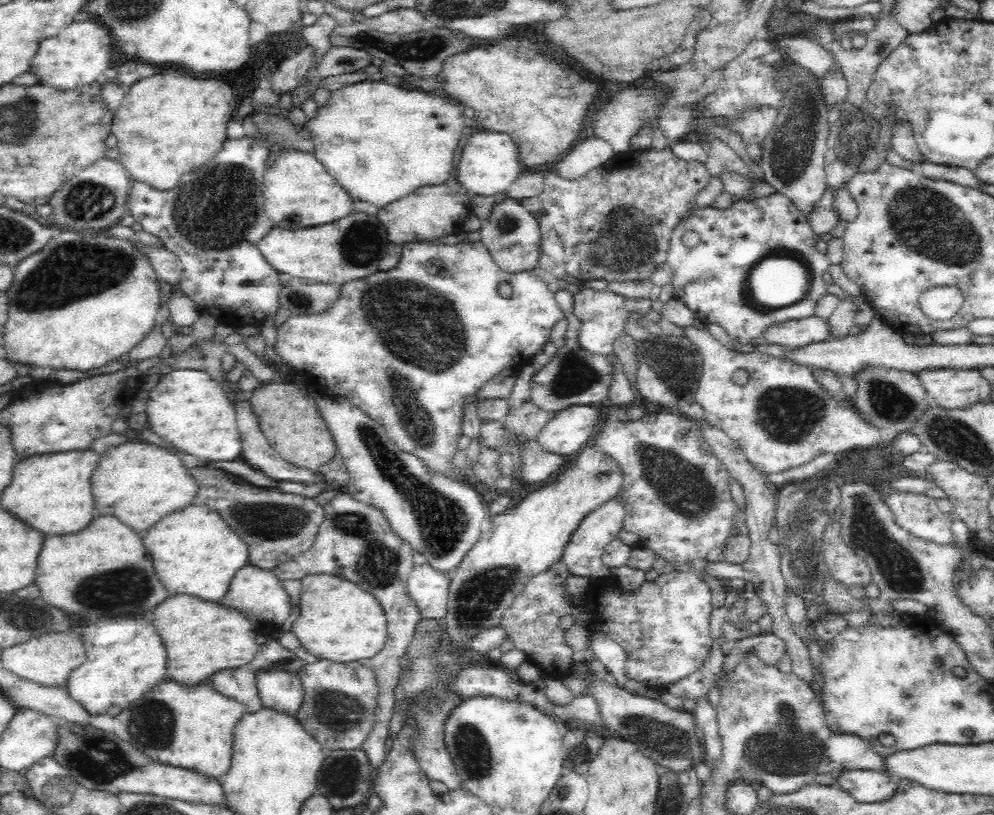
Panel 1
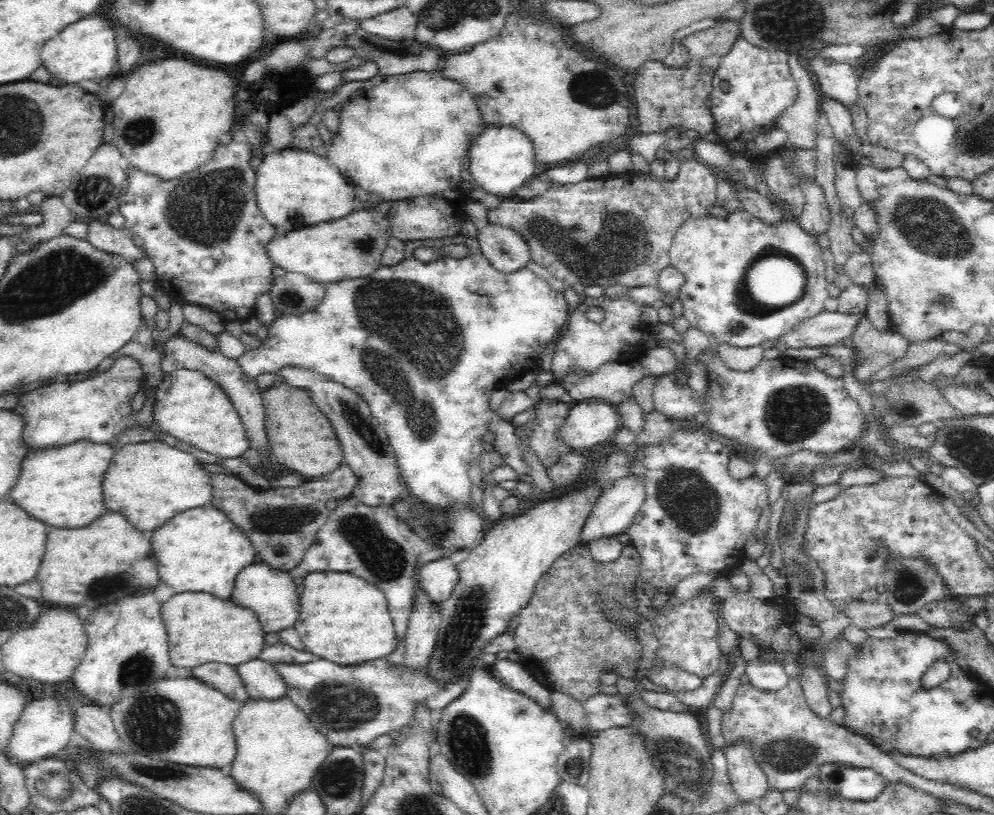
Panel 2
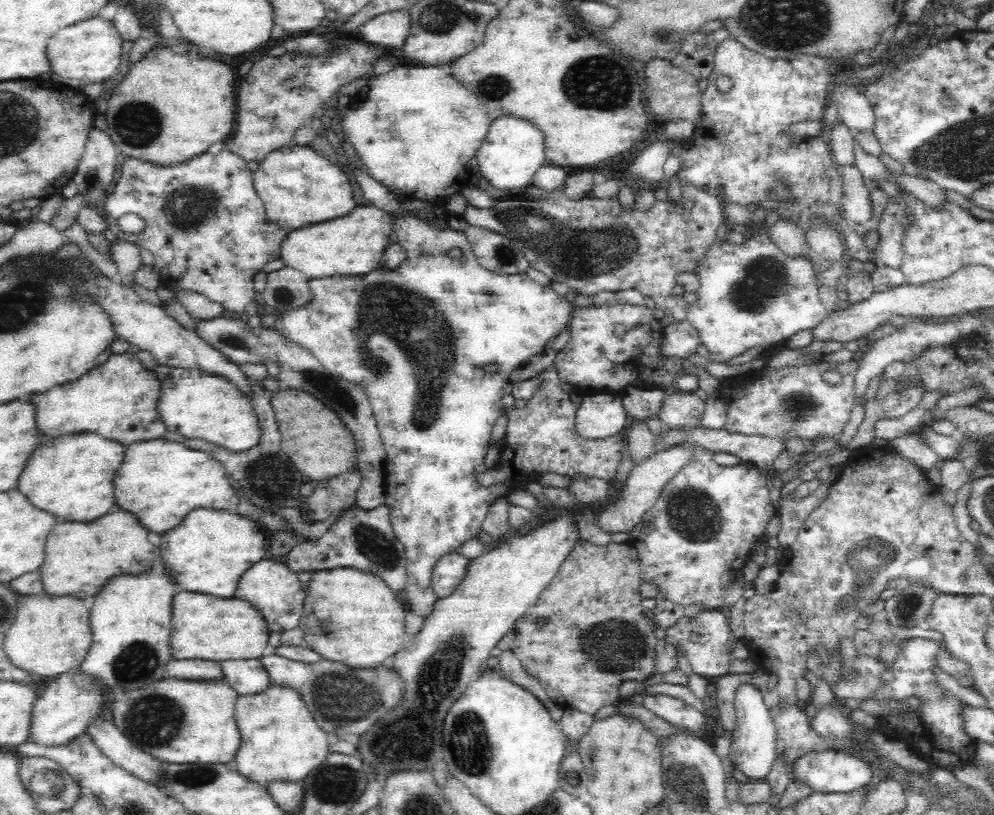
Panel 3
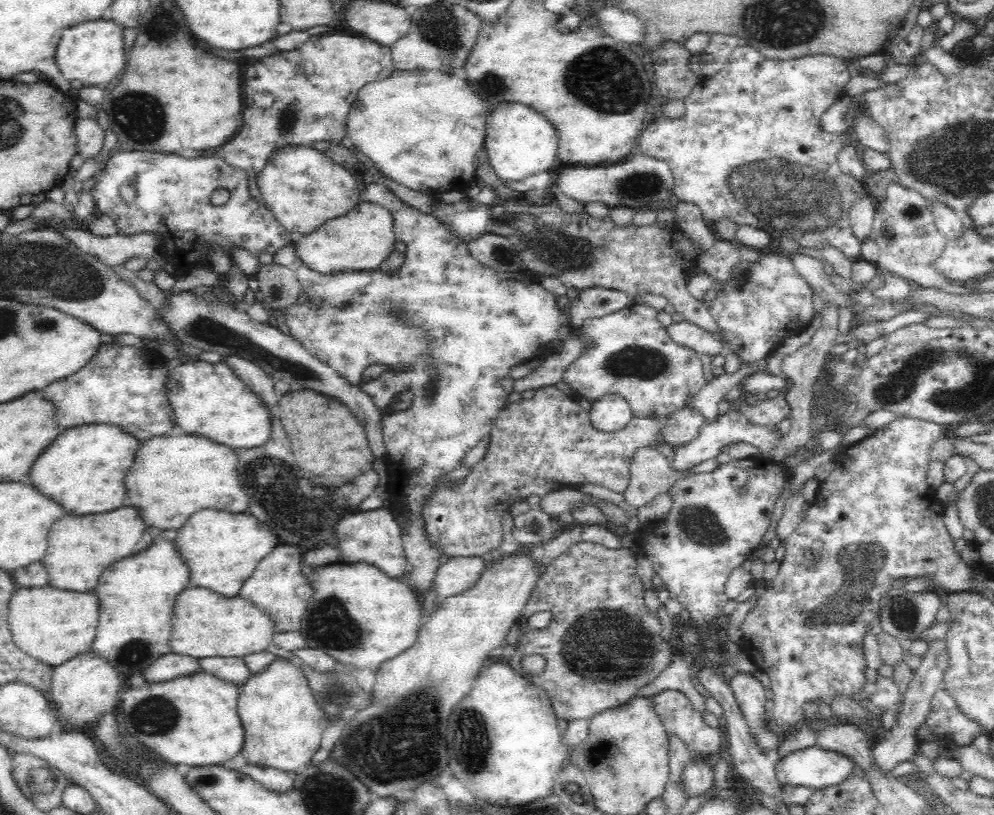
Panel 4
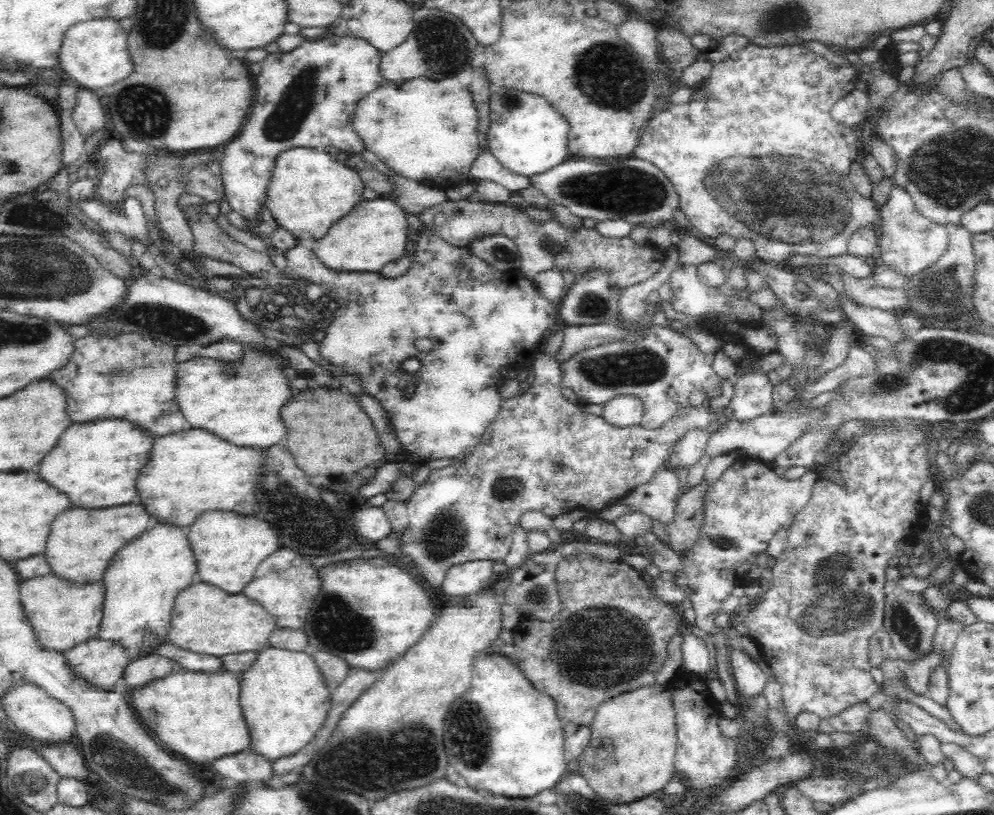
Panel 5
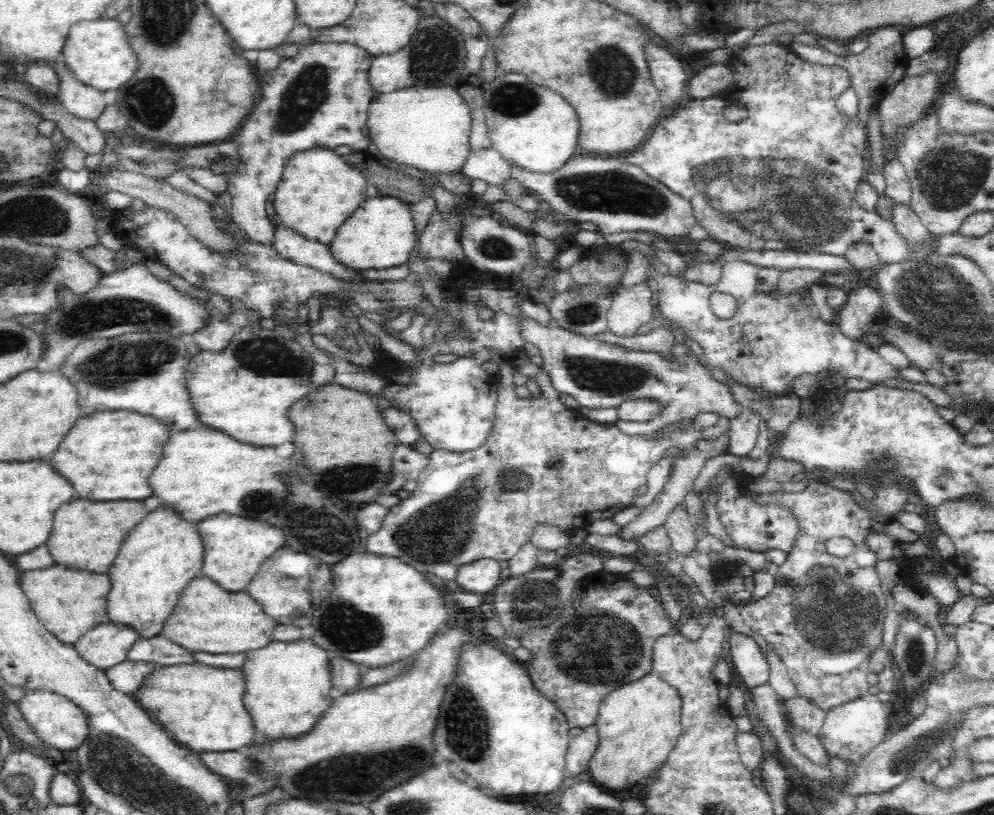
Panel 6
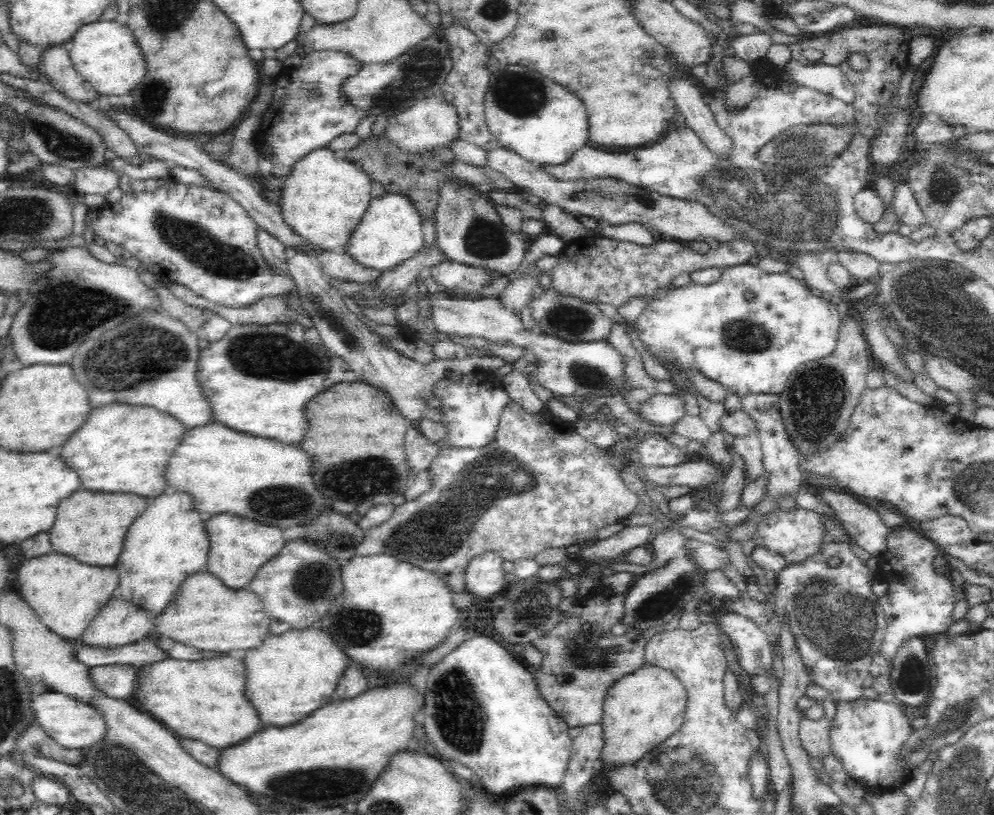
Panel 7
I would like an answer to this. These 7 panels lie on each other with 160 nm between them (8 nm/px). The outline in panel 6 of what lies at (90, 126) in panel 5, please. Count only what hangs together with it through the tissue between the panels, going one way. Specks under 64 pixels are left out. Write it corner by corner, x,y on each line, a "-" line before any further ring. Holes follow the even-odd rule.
59,59
53,66
60,75
60,92
55,99
65,108
65,112
80,120
98,120
107,106
103,92
76,80
63,59

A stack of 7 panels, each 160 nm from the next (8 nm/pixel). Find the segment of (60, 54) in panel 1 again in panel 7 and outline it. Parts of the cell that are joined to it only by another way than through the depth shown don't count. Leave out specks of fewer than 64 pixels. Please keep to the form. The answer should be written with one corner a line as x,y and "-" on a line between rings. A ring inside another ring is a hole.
98,19
83,24
74,33
67,48
77,72
87,83
94,85
100,94
108,96
128,94
132,86
140,82
140,76
144,76
144,58
136,48
136,40
132,32
128,32
128,28
120,22
121,19
116,21

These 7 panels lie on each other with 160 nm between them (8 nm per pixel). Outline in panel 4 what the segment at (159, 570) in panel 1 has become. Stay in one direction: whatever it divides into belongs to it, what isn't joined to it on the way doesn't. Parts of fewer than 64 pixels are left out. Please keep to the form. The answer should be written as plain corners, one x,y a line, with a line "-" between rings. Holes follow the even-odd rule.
212,508
192,514
190,520
178,529
173,544
188,567
190,584
208,588
226,598
238,596
242,582
252,574
260,560
279,545
278,536
254,516

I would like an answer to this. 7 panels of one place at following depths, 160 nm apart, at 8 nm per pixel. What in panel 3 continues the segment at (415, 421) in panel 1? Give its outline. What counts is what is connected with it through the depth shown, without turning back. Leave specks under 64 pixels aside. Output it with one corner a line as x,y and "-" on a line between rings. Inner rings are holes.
402,211
401,215
392,218
392,224
393,231
398,237
397,244
404,248
407,255
407,258
399,266
392,270
374,270
368,276
352,276
352,278
334,276
334,278
309,280
308,285
310,285
312,291
312,300
306,306
296,308
295,311
278,313
278,318
274,320
272,328
287,342
292,342
307,350
326,370
337,374
346,382
361,386
366,391
387,454
385,471
387,496
385,505
390,509
395,537
398,542
406,547
408,561
406,568
407,583
406,588
404,588
406,612
421,618
425,622
434,612
434,606
439,599
431,587
431,572
434,563
443,554
451,552
454,548
462,546
465,541
476,537
476,531
488,514
491,503
498,498
506,497
509,493
509,490
505,487
486,488
482,486
474,475
474,470
486,463
490,432
492,432
492,427
499,417
498,410
504,396
502,387
506,382
511,382
510,374
516,368
522,368
524,364
526,365
532,356
536,356
544,350
551,338
558,336
569,328
569,321
576,306
573,302
568,302
565,297
556,294
552,287
532,280
532,277
529,277
527,273
504,275
485,269
476,261
476,256
473,254
464,232
452,228
440,231
434,225
420,223
418,219
412,217
410,212
406,211
-
453,248
459,248
462,251
460,258
450,258
448,256
448,250

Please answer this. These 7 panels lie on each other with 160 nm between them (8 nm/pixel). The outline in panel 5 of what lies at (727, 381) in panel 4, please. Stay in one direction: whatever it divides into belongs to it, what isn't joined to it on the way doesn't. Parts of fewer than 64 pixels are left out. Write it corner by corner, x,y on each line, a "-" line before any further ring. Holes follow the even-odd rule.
536,354
534,356
534,381
523,392
519,393
516,398
508,398
502,400
500,410
496,418
488,425
483,438
474,447
474,450
465,455
465,462
460,465
448,466
441,470
434,469
426,480
415,488
414,493
408,501
389,500
383,504
383,511
386,513
390,524
392,525
392,532
400,532
400,552
409,556
416,564
417,573
424,574
424,578
420,576
423,585
426,588
432,588
434,592
442,594
443,580
445,572
449,566
468,562
471,560
490,560
497,562
504,559
508,554
513,536
513,530
519,524
520,515
527,510
541,510
548,517
555,517
570,509
594,509
596,512
606,504
610,504
614,499
626,494
633,486
638,483
643,483
652,476
652,473
658,468
667,465
669,458
669,451
674,442
676,442
689,428
704,428
711,429
716,423
717,414
709,410
707,401
702,406
692,406
688,403
686,406
679,408
676,414
670,420
664,421
660,428
648,429
640,426
640,423
618,428
605,422
601,416
584,412
581,404
569,402
568,399
560,392
561,388
561,370
560,364
554,362
554,359
548,354

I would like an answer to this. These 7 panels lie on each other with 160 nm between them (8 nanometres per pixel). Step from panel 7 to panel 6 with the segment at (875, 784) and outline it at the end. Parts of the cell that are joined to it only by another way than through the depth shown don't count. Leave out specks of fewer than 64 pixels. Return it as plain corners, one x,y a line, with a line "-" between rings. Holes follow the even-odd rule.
874,694
862,696
840,707
825,712
824,725
820,728
819,740
831,756
851,760
856,764
873,746
884,742
888,735
889,717
893,708
882,704

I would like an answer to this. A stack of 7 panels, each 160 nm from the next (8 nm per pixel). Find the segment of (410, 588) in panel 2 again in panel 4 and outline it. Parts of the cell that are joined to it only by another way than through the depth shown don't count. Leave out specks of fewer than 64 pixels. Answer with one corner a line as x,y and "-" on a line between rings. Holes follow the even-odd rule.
386,507
376,510
360,511
356,510
350,516
344,516
338,520
334,526
334,538
336,538
336,548
340,552
336,562
346,562
346,564
372,564
379,568
388,578
401,579
409,570
409,564
402,546
400,526
394,519
396,513

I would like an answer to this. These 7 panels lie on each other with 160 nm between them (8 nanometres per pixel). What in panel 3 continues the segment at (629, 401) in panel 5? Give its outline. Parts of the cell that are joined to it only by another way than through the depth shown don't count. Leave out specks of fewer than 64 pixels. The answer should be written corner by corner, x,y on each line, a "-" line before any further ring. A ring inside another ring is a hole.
587,393
575,410
573,432
577,438
602,440
622,433
629,421
618,394

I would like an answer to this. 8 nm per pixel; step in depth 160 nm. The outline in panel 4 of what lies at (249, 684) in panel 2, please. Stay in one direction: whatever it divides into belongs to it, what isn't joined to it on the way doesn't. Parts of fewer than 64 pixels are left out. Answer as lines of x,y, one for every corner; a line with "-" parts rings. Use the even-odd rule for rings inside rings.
212,656
200,660
204,672
236,684
239,688
245,686
253,676
253,673
248,669
246,660
242,657

